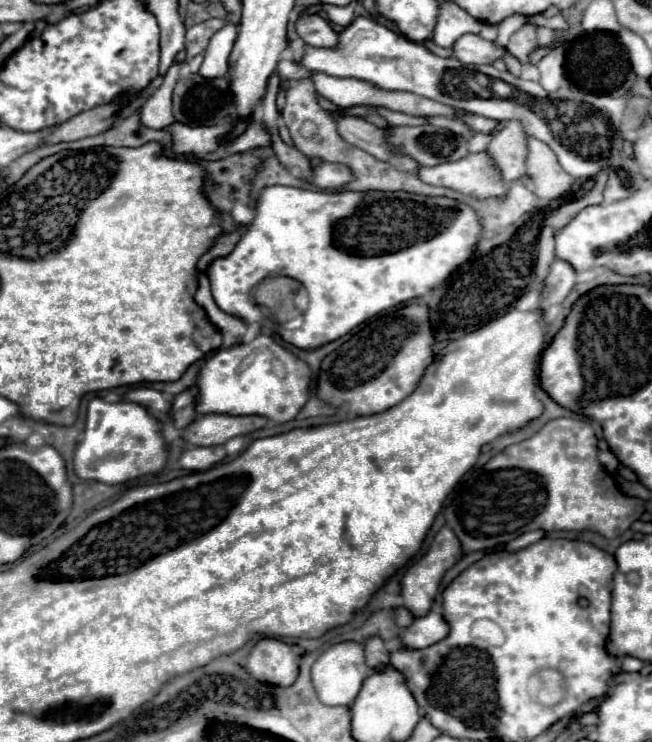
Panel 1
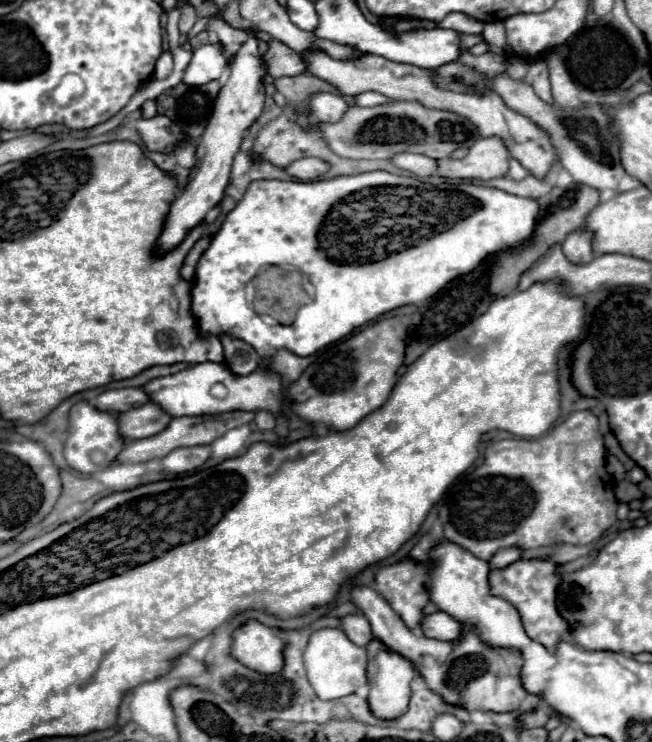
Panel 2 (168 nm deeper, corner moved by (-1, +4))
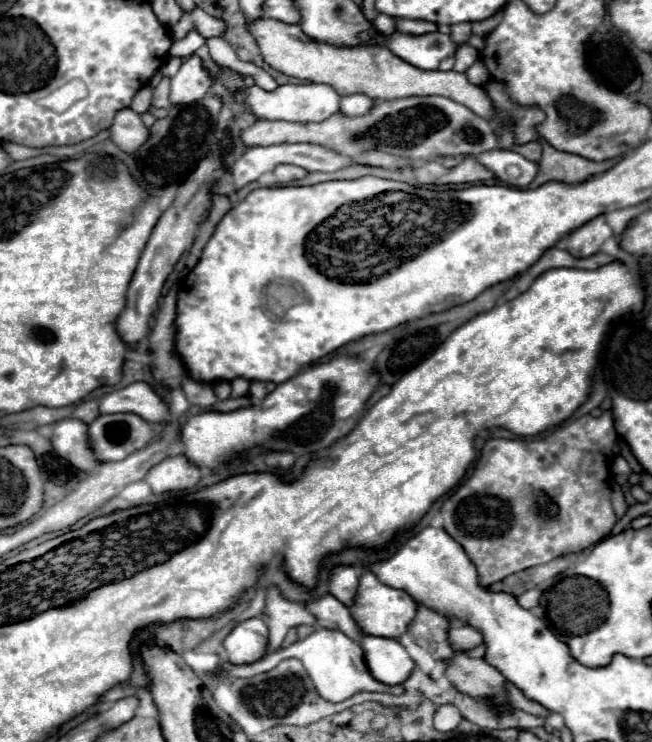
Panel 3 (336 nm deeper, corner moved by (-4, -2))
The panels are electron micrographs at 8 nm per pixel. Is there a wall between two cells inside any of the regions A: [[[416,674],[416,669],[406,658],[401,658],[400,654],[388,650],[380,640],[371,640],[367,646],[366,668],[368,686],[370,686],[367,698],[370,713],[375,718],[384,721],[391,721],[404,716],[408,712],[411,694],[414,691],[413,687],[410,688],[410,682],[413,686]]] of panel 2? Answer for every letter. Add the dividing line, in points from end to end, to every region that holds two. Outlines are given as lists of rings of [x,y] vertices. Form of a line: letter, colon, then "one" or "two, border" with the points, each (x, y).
A: one

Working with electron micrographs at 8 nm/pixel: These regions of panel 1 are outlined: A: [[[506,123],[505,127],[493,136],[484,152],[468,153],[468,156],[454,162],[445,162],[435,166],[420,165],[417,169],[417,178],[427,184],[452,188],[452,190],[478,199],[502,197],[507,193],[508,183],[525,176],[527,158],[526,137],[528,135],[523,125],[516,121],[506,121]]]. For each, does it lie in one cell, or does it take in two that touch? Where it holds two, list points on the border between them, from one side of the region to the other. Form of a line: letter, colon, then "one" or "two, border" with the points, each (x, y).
A: two, border (484, 151), (498, 170), (500, 177), (507, 183)

